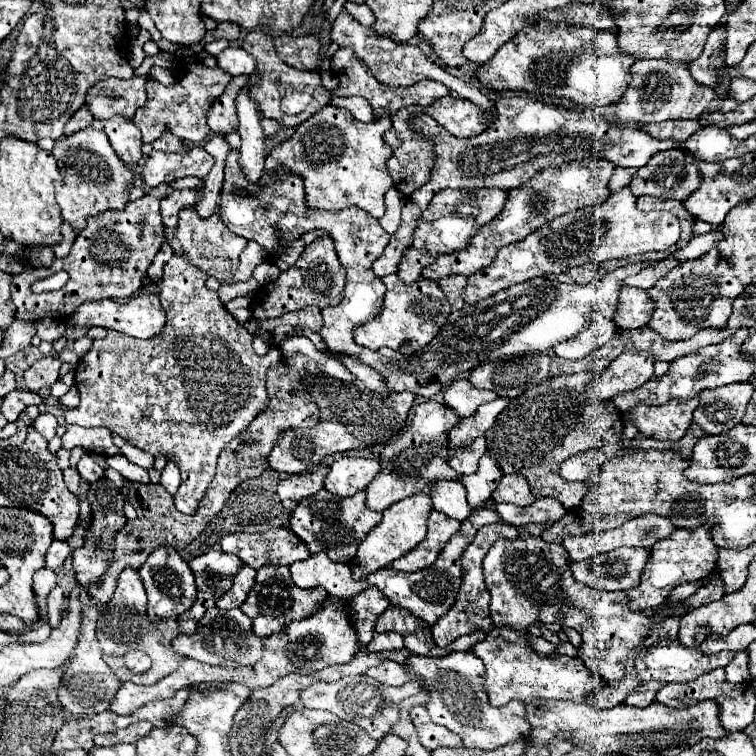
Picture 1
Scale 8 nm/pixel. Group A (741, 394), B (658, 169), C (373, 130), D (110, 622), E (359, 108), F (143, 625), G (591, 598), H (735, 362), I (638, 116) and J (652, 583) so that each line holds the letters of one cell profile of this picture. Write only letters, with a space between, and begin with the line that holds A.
A
B
C
D F
E
G
H
I
J

